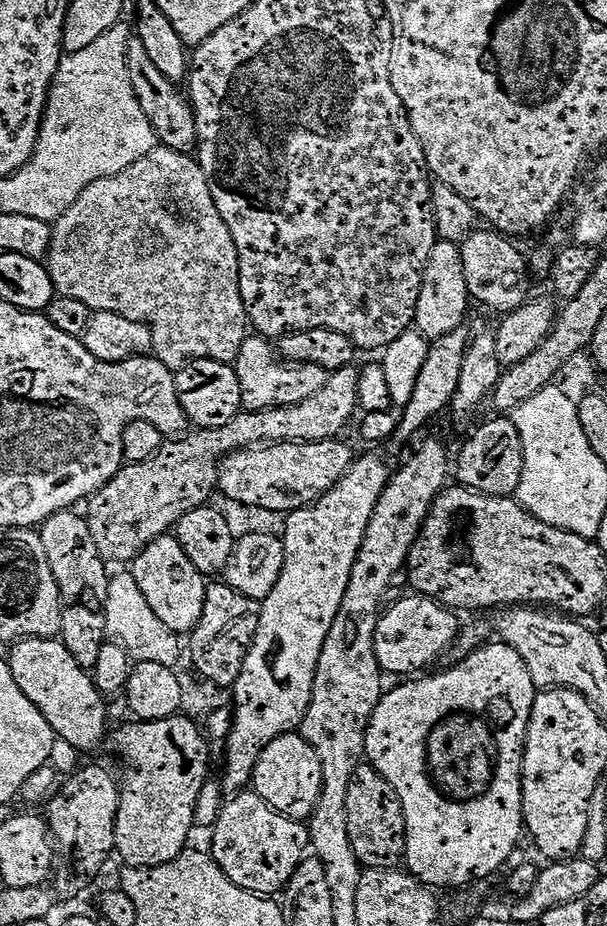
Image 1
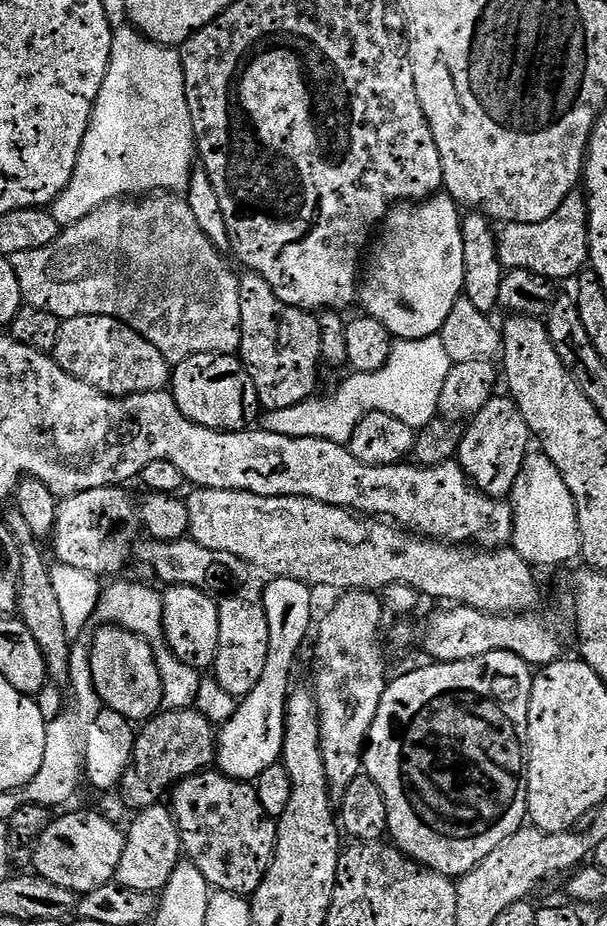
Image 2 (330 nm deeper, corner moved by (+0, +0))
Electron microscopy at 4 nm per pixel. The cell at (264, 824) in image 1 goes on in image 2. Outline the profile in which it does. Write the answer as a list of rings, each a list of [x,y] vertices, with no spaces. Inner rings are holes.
[[[205,770],[179,781],[171,789],[171,796],[170,811],[180,831],[183,855],[191,864],[198,866],[198,870],[202,870],[206,882],[213,889],[251,897],[272,865],[276,849],[276,820],[262,810],[255,787],[251,783],[230,778],[219,770]]]

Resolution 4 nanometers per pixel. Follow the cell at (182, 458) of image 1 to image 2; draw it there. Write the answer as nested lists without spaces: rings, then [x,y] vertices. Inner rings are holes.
[[[124,486],[86,490],[72,497],[61,499],[56,506],[56,526],[50,543],[56,547],[55,559],[66,566],[78,566],[78,570],[92,572],[98,577],[107,577],[107,572],[116,572],[133,551],[137,543],[138,504]]]

